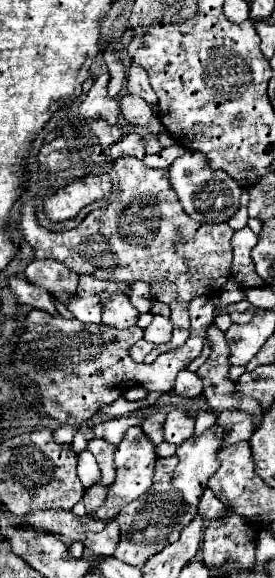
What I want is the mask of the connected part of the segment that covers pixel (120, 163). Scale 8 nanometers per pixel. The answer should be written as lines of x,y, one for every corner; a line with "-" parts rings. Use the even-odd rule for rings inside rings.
120,156
112,160
118,176
118,192
108,208
90,212
74,230
54,232
38,224
36,204
28,200
22,204
18,232
34,250
36,258
54,258
68,262
78,274
94,274
100,280
144,280
150,285
151,296
168,304
174,312
172,338
166,344
154,346
144,362
154,362
158,354
174,350
186,342
188,336
188,302
194,296
208,296
210,290
220,290
230,278
232,246
230,238
234,230
228,224
202,224
184,214
176,192
170,188
168,170
152,170
142,160
132,156
-
180,228
182,242
174,246
174,230

